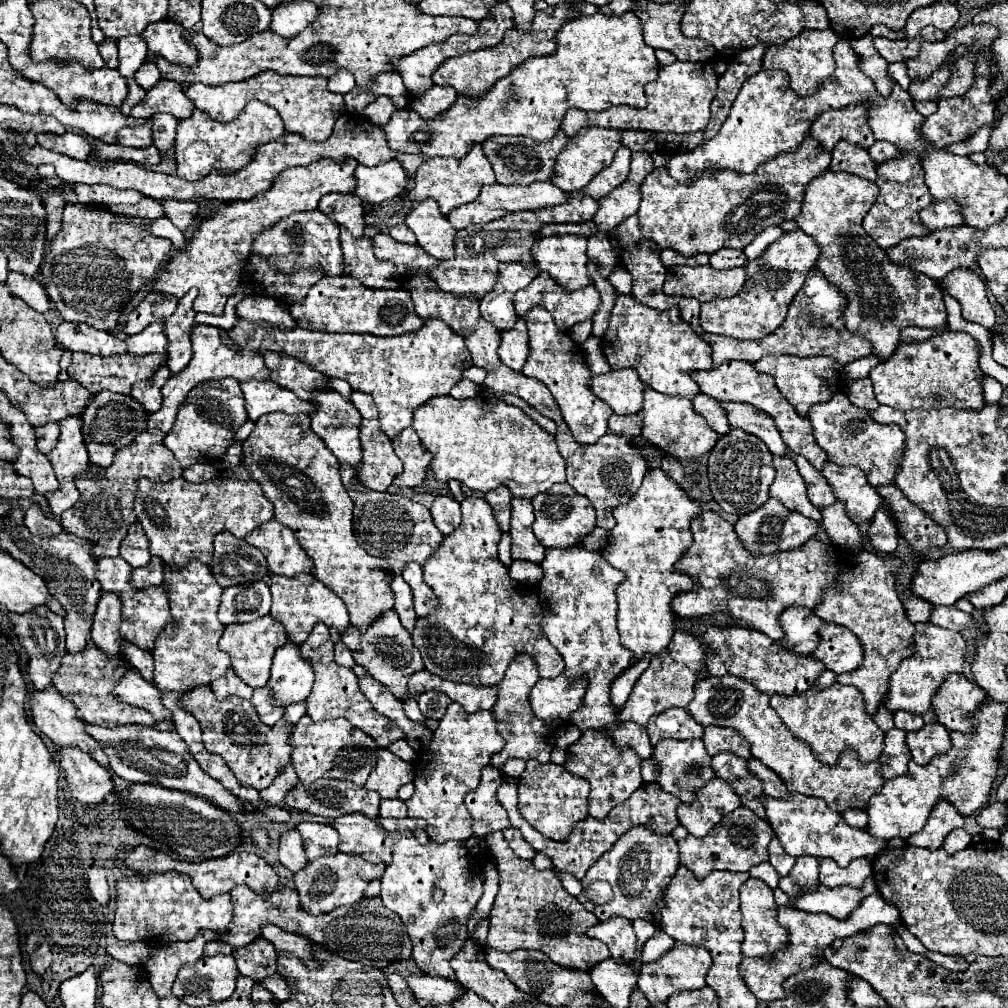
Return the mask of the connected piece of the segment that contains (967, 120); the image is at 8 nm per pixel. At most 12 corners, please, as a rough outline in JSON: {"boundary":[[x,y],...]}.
{"boundary":[[976,56],[976,78],[964,96],[938,100],[922,128],[944,148],[994,120],[990,66]]}

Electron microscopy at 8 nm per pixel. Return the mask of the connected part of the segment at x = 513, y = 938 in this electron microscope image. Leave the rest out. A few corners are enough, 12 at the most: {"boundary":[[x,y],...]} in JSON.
{"boundary":[[486,842],[500,874],[488,948],[542,950],[590,972],[610,958],[598,918],[554,870]]}

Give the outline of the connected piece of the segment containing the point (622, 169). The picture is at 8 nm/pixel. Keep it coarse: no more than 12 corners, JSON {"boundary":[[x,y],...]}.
{"boundary":[[630,148],[582,188],[594,200],[608,196],[630,172]]}

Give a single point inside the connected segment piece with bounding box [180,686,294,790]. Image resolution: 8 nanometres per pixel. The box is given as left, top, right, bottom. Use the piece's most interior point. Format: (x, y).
(256, 753)

